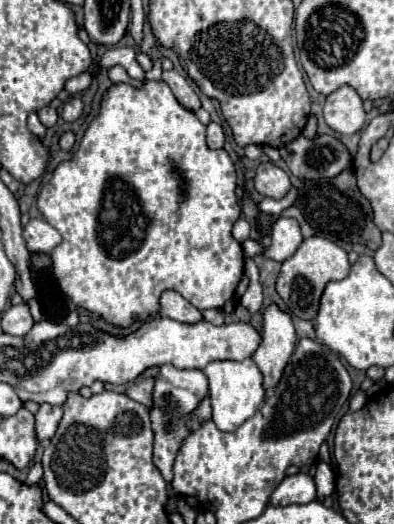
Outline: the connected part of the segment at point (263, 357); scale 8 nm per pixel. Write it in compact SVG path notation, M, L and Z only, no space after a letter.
M270 305L262 311L264 315L264 331L262 331L262 343L252 355L254 363L258 365L262 377L264 377L264 389L274 389L284 373L284 367L288 365L294 345L296 345L296 333L290 315L282 313L276 305Z

